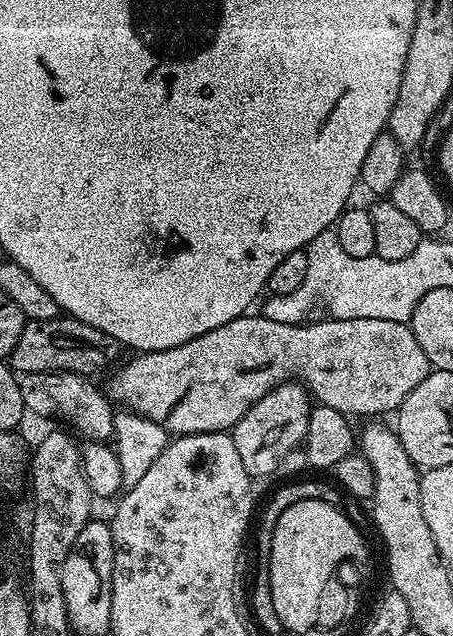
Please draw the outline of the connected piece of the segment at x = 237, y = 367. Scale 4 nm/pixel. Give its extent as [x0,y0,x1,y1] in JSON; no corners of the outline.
[104,316,431,436]

